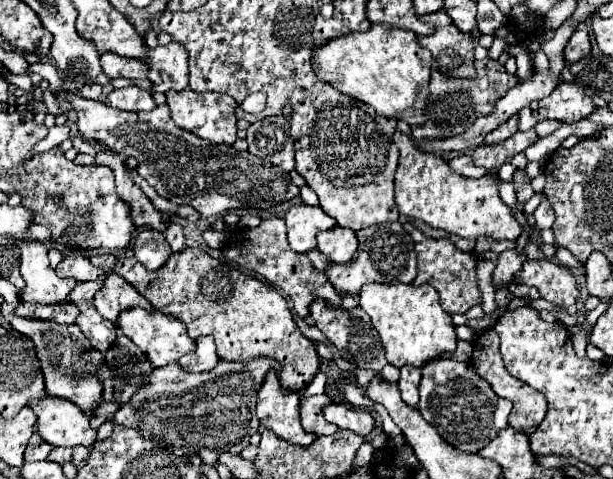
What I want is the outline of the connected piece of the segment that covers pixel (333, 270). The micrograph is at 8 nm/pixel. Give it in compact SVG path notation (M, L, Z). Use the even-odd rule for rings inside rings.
M401 223L367 227L357 233L357 239L359 239L359 249L355 257L343 265L329 263L325 271L339 295L359 295L359 289L371 281L383 283L383 285L393 285L393 283L409 285L415 279L417 275L417 261L415 261L415 249L413 249L415 245L411 241L411 235L407 235Z

